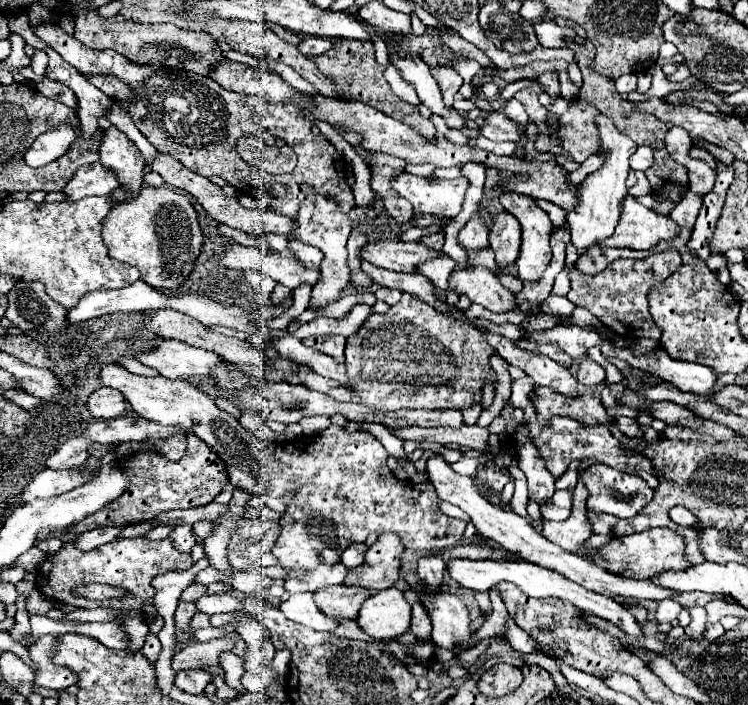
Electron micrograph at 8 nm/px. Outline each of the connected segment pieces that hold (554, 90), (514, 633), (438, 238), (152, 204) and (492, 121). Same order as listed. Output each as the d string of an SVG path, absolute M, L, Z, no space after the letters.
M551 71L545 72L538 77L537 81L544 86L545 91L553 100L560 97L560 83L557 73Z
M509 619L505 627L507 627L507 629L505 629L505 637L507 637L507 641L511 643L511 647L513 647L515 651L521 651L521 653L529 655L529 653L539 653L539 651L543 649L543 647L535 647L535 641L533 641L531 637L527 637L527 633L521 631L515 621Z
M439 231L439 233L433 233L433 235L425 235L419 241L425 243L425 245L429 245L429 249L433 249L433 251L441 251L445 235L443 235L443 231Z
M143 187L137 199L115 205L103 219L103 241L113 259L137 267L141 279L153 289L175 291L195 269L203 231L187 193L169 187Z
M491 113L485 117L485 125L479 127L481 135L491 141L513 141L519 143L521 129L517 123L507 119L503 113Z

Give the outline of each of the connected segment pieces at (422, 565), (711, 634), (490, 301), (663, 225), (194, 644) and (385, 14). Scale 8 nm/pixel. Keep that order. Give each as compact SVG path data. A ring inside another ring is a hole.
M427 555L417 561L417 575L427 585L429 593L437 591L441 579L443 579L443 571L445 571L445 561L439 557Z
M720 622L714 624L707 623L704 637L709 641L715 641L715 639L719 639L719 637L722 637L725 633L726 630Z
M463 267L449 277L449 289L455 295L465 295L471 303L479 303L493 313L515 309L515 297L487 267Z
M631 195L621 205L621 217L615 233L601 241L601 247L629 247L629 249L651 249L661 239L677 237L679 227L673 219L657 215L655 211L637 203Z
M219 637L209 643L199 643L199 641L189 641L181 649L175 651L173 655L173 669L219 669L221 663L219 657L223 651L233 651L235 641L229 637Z
M371 1L359 9L363 21L369 21L377 29L377 33L397 33L397 37L409 37L411 19L399 11L391 11L381 1Z

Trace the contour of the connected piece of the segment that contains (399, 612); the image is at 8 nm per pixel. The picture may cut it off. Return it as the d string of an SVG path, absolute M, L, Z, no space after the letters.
M389 587L369 595L355 621L373 639L393 639L409 629L411 605L405 601L403 591Z

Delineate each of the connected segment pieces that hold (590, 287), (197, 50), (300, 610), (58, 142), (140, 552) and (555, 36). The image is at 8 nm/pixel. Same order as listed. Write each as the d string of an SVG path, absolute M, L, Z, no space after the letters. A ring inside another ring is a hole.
M667 249L645 259L617 259L605 271L589 277L583 273L571 271L571 291L567 299L575 305L591 311L605 327L613 329L619 337L635 341L635 339L659 339L661 329L655 325L647 305L647 291L667 279L681 265L681 255L677 249Z
M79 9L75 17L75 39L79 39L85 47L89 49L113 49L135 65L139 63L149 63L149 65L161 65L161 67L171 67L171 69L181 69L181 71L193 71L197 75L209 77L209 71L213 65L221 63L223 51L219 49L217 41L211 37L211 33L205 31L191 31L191 29L181 29L171 23L163 25L143 25L143 23L133 23L125 19L123 15L115 15L111 19L103 19L97 15L97 9Z
M313 593L291 595L287 601L275 603L275 607L279 607L287 619L307 625L315 631L333 631L339 623L339 619L319 613L319 609L315 607L315 601L313 601Z
M61 125L45 135L39 135L31 149L25 153L25 163L29 167L43 167L57 157L61 157L69 145L75 141L75 131L69 125Z
M143 537L137 539L115 539L111 543L105 543L89 553L83 553L75 549L73 541L63 543L63 547L49 555L45 563L39 569L39 591L55 601L63 601L67 605L75 605L79 609L95 609L95 607L109 607L115 609L119 615L125 613L141 613L145 617L145 605L155 605L153 595L155 589L151 585L153 577L167 573L167 571L185 571L193 565L195 561L191 559L189 553L177 551L169 539L163 541L149 541ZM85 583L107 583L107 585L117 585L123 587L131 593L129 599L121 601L87 601L81 597L73 597L71 589L75 585L85 585Z
M543 21L543 23L533 25L533 27L535 27L535 35L537 35L537 41L539 41L541 47L555 47L555 49L565 49L567 47L567 41L563 39L565 29L559 27L557 23Z

